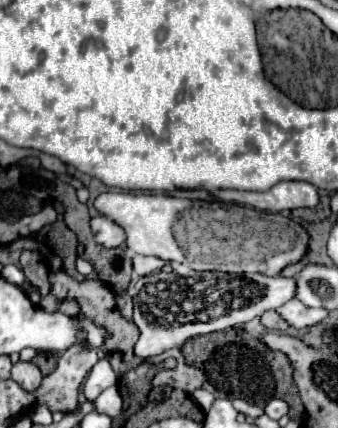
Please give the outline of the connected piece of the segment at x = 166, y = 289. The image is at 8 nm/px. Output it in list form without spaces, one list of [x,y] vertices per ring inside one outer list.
[[[156,271],[152,275],[140,277],[136,285],[130,289],[130,295],[134,299],[134,323],[140,329],[140,339],[134,347],[136,355],[140,357],[154,357],[162,351],[168,351],[172,347],[182,347],[186,339],[196,335],[206,335],[214,331],[224,331],[228,327],[242,327],[246,321],[260,317],[268,309],[278,309],[286,301],[294,297],[296,291],[296,279],[286,277],[268,277],[262,273],[244,273],[244,275],[232,275],[232,273],[218,273],[218,271],[204,271],[194,273],[190,277],[180,277],[174,271]]]

